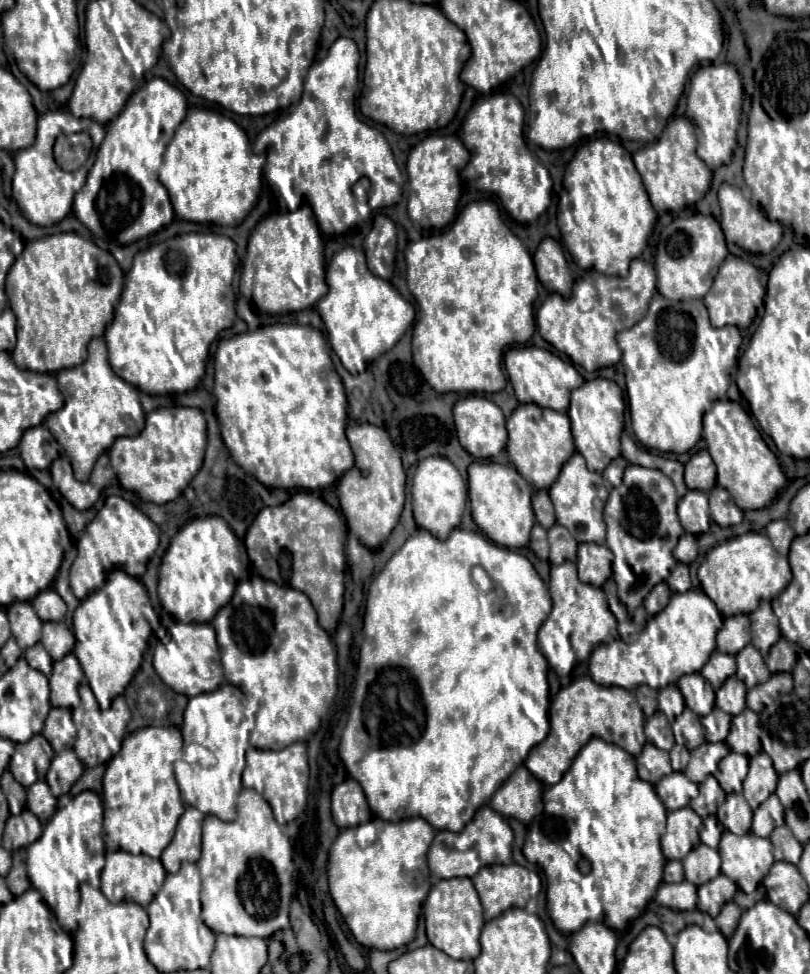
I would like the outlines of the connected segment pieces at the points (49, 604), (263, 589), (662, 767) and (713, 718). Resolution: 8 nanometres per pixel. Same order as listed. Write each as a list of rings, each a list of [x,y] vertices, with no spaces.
[[[47,588],[47,590],[43,590],[41,594],[37,594],[37,598],[35,598],[31,604],[33,604],[37,616],[39,616],[43,622],[63,620],[65,610],[67,610],[63,598],[61,598],[53,588]]]
[[[256,576],[240,581],[237,587],[245,587],[245,602],[239,596],[233,598],[225,608],[217,612],[211,626],[217,632],[221,666],[226,681],[241,688],[247,700],[249,696],[259,698],[251,746],[277,750],[293,742],[303,742],[311,732],[317,730],[321,718],[327,714],[337,694],[337,654],[331,644],[331,638],[319,626],[315,608],[303,592],[293,590],[291,586],[277,586]]]
[[[645,744],[643,752],[635,758],[637,760],[637,772],[639,778],[657,784],[657,780],[661,780],[663,776],[671,774],[671,762],[669,762],[669,752],[653,746],[653,744]]]
[[[713,708],[711,714],[701,718],[701,724],[705,728],[707,742],[725,742],[731,728],[731,716],[727,712],[721,712],[719,708]]]

